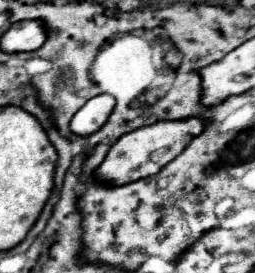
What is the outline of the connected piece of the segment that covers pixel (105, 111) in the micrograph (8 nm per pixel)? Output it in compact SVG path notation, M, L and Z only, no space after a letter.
M98 94L94 98L90 98L70 120L70 130L76 136L90 136L92 132L96 132L110 116L112 112L112 102L114 96L108 94L108 100L104 100L104 94Z

